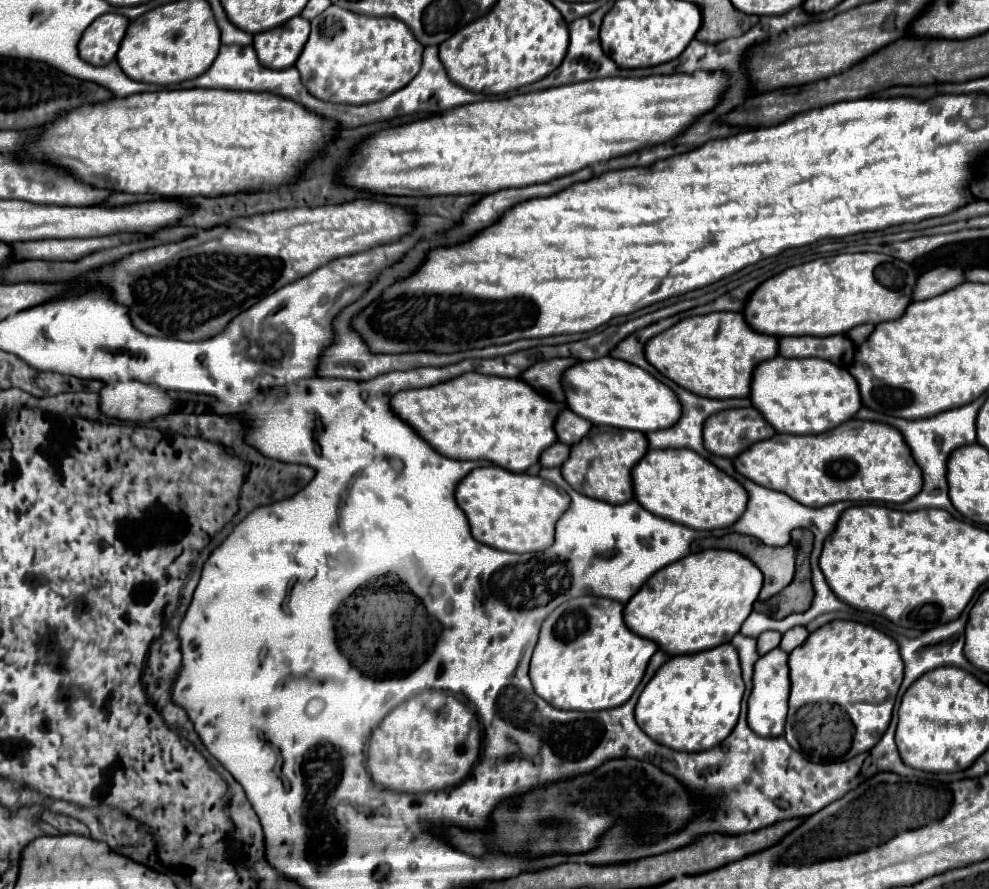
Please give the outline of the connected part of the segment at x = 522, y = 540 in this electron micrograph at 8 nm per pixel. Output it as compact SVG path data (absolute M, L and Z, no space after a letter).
M499 466L471 470L459 482L455 500L465 512L471 534L477 542L517 554L549 548L555 536L555 522L571 504L567 492L557 488L549 480L543 480L541 476L513 474Z

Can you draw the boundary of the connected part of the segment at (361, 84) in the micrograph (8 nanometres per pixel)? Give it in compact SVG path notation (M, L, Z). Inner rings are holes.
M329 6L311 20L311 36L297 60L305 88L325 102L371 104L407 86L421 70L423 44L397 18L373 18Z

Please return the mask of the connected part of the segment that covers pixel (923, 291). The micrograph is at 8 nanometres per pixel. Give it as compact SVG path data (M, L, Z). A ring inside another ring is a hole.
M939 266L933 270L927 270L919 276L919 284L915 284L915 296L911 296L915 302L917 300L927 300L933 296L939 296L957 284L963 282L963 270L961 268L951 268L951 266Z

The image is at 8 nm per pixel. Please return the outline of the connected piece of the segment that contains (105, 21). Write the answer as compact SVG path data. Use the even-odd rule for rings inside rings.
M121 14L99 16L83 32L83 38L79 42L79 56L93 66L109 64L119 50L119 44L125 36L127 26L129 26L129 20Z

